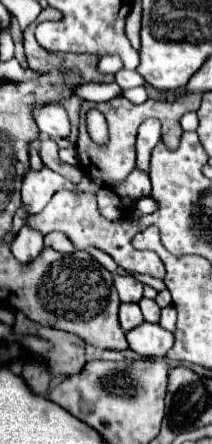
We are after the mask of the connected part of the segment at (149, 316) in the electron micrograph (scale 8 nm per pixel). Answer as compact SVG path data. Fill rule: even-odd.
M142 298L138 304L142 308L142 314L144 314L144 320L146 322L158 322L160 320L160 306L154 300Z

